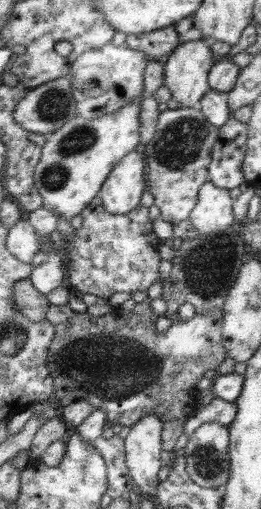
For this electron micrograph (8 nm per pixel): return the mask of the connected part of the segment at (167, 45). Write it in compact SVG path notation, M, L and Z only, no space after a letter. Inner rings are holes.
M173 24L141 35L127 35L125 45L135 51L143 51L147 60L153 59L163 66L169 53L173 53L175 47L179 47L182 42Z

